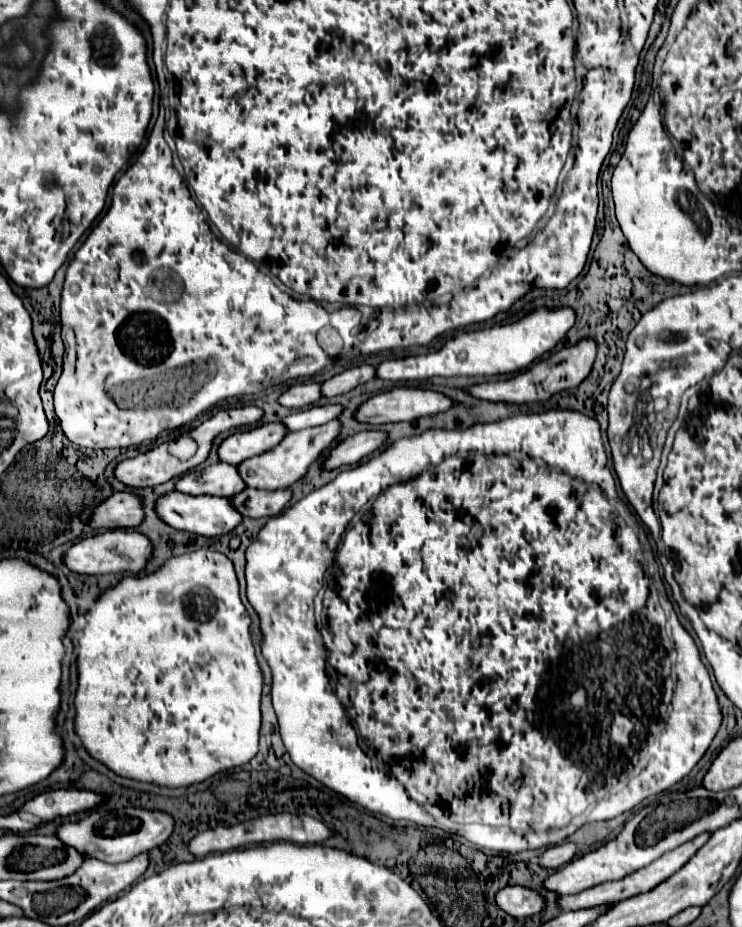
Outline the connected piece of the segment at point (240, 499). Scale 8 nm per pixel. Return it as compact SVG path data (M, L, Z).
M246 489L242 493L238 493L232 499L232 505L242 511L244 517L272 517L276 513L280 513L286 503L292 499L292 491L290 489L282 489L282 491L254 491L254 489Z

